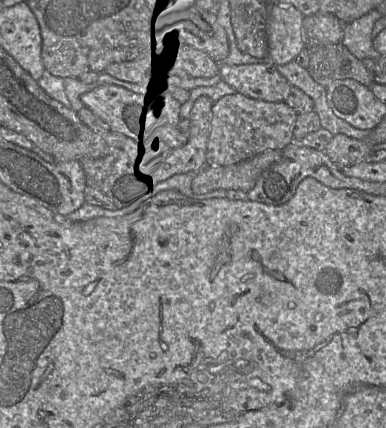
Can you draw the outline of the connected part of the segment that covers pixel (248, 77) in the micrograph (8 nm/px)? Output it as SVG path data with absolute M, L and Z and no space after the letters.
M269 62L265 64L219 65L221 80L237 93L265 102L284 102L290 93L291 84Z

